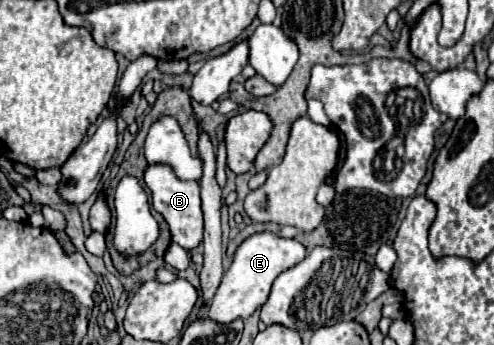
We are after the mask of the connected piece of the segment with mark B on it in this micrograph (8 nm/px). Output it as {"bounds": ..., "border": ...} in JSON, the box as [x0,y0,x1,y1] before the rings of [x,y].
{"bounds":[144,164,202,250],"border":[[[150,164],[144,170],[144,182],[152,192],[152,206],[160,212],[172,232],[172,240],[184,250],[194,250],[202,242],[202,210],[200,210],[200,184],[192,180],[176,178],[176,172],[168,164]]]}

